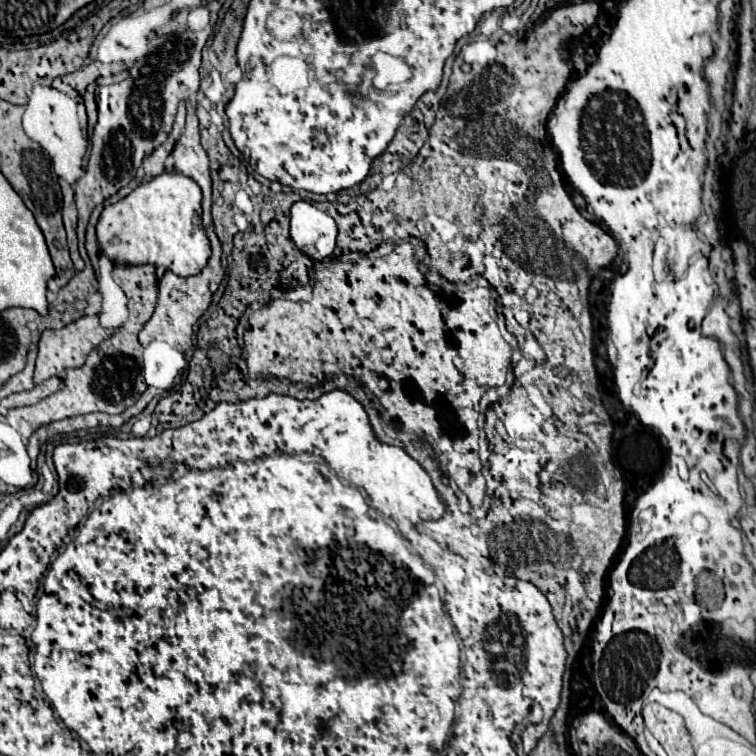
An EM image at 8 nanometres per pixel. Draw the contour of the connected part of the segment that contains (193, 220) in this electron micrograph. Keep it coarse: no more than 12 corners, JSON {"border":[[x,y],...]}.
{"border":[[166,172],[100,214],[120,266],[200,274],[200,188]]}

